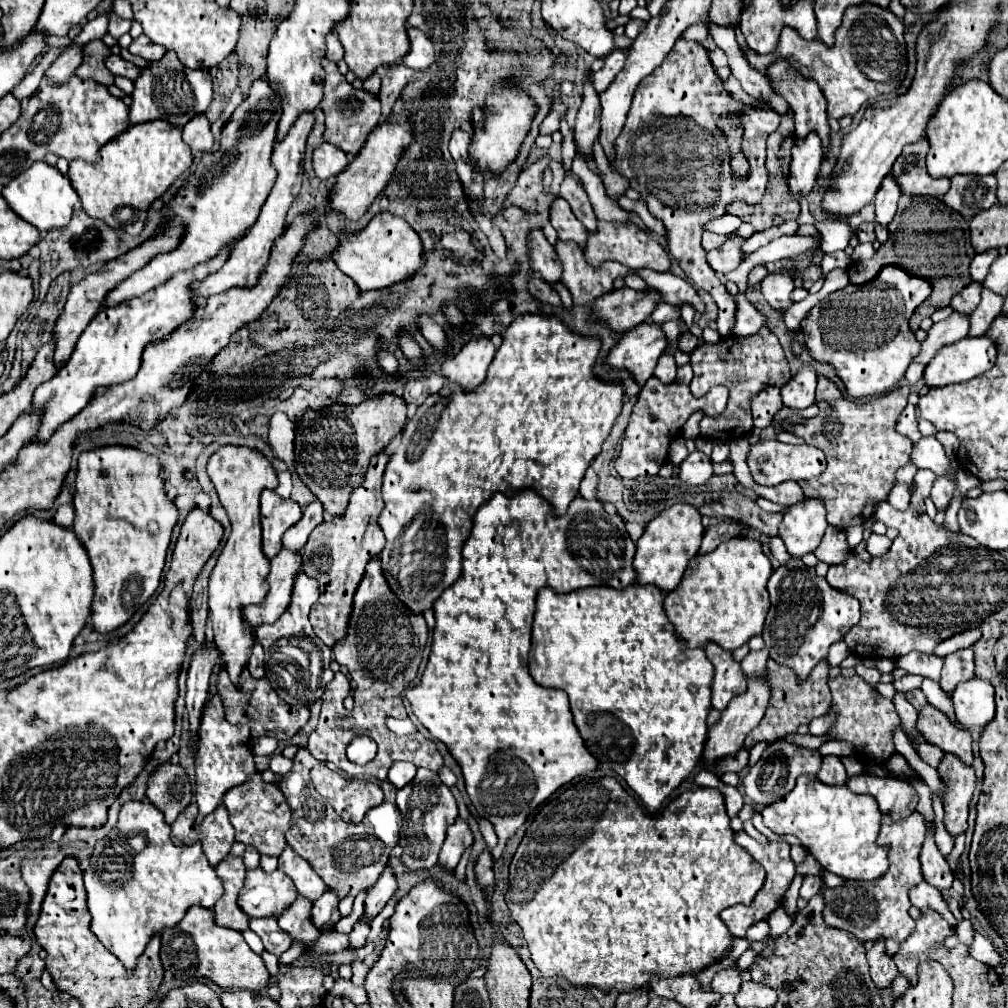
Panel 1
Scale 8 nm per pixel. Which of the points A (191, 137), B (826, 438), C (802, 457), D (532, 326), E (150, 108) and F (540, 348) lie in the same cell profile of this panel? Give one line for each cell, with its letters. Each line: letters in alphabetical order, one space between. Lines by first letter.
A
B
C
D F
E

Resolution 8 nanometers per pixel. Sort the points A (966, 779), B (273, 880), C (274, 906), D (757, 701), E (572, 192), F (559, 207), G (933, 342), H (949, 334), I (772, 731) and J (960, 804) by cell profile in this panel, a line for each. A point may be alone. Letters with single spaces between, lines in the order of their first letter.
A J
B C
D
E
F
G H
I

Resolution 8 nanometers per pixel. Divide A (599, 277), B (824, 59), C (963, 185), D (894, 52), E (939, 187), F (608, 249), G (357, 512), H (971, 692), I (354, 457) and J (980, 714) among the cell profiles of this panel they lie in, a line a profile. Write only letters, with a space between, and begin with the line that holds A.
A
B D
C
E
F
G
H J
I

